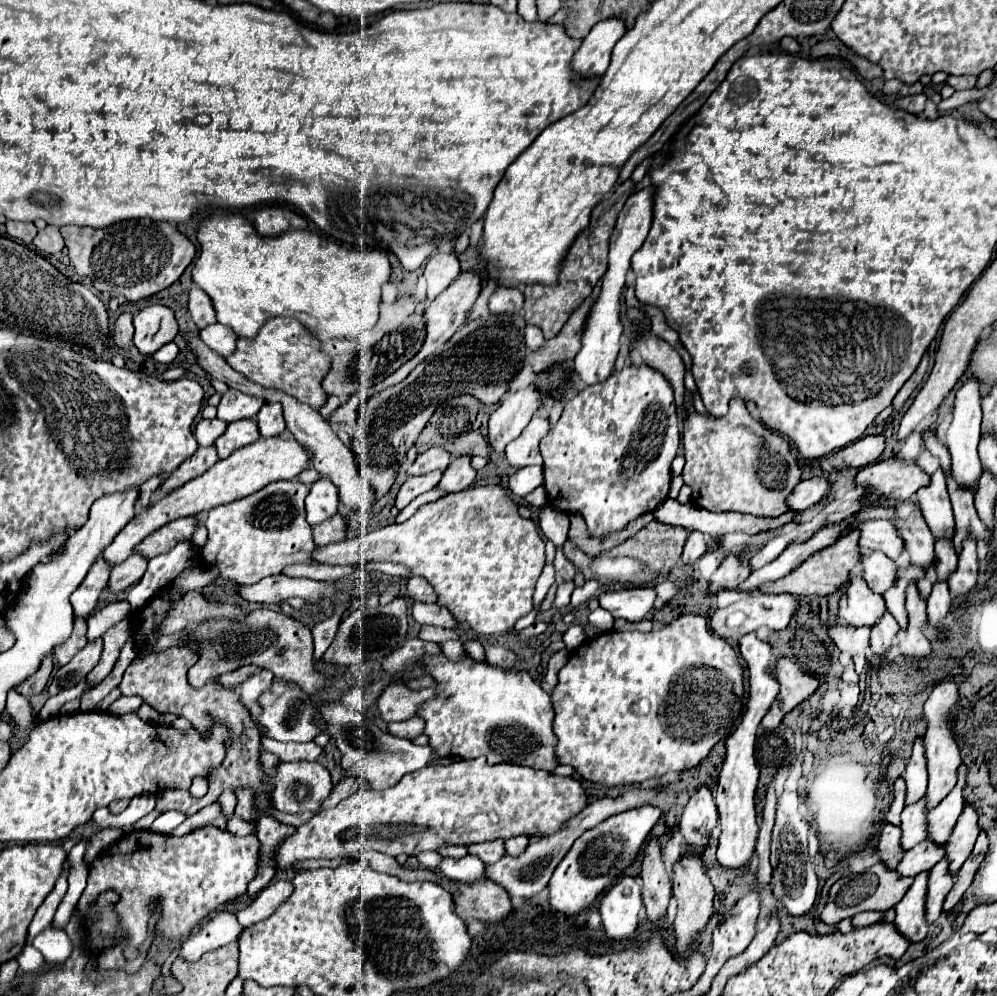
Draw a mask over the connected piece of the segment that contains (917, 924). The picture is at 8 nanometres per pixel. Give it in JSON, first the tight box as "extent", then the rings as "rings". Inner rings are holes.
{"extent":[893,872,927,944],"rings":[[[927,872],[915,876],[915,882],[903,896],[903,900],[895,906],[893,926],[907,938],[911,944],[921,942],[927,936],[925,922],[925,892],[927,892]]]}

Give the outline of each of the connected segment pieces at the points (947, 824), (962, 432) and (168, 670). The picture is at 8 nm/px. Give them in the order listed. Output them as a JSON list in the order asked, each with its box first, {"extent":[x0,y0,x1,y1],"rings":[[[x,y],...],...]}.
[{"extent":[927,764,967,844],"rings":[[[961,764],[959,768],[959,782],[951,790],[951,794],[927,814],[927,840],[933,844],[945,844],[959,814],[963,812],[963,786],[965,786],[967,766]]]},{"extent":[945,380,981,490],"rings":[[[967,380],[955,394],[955,406],[953,406],[953,422],[947,428],[945,434],[945,444],[949,448],[953,466],[951,466],[951,474],[953,478],[965,486],[975,490],[977,480],[981,476],[981,462],[977,456],[977,444],[979,444],[979,436],[981,436],[981,394],[979,394],[979,384],[975,380]]]},{"extent":[119,648,271,816],"rings":[[[169,648],[165,652],[151,652],[143,658],[135,658],[131,662],[131,666],[125,670],[123,682],[119,684],[123,696],[141,696],[143,702],[147,702],[151,708],[155,708],[159,714],[175,714],[175,716],[183,716],[187,718],[201,734],[203,738],[211,736],[211,728],[215,722],[227,726],[229,734],[231,734],[231,742],[227,746],[227,754],[225,760],[221,762],[221,766],[217,766],[215,770],[211,770],[211,774],[207,774],[209,780],[209,794],[203,798],[195,798],[191,796],[188,790],[165,790],[163,794],[157,796],[157,810],[179,810],[187,816],[199,812],[201,808],[213,804],[217,800],[217,796],[225,790],[225,788],[253,788],[257,794],[257,806],[259,808],[267,808],[269,806],[269,792],[271,788],[263,784],[263,770],[259,764],[259,730],[255,726],[255,722],[251,720],[249,710],[245,710],[239,702],[239,694],[235,694],[235,690],[219,686],[215,680],[207,682],[201,690],[195,690],[189,682],[187,682],[187,670],[197,662],[197,654],[187,650],[187,648]]]}]

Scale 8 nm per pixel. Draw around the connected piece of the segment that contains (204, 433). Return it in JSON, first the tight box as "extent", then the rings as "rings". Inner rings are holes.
{"extent":[195,418,227,446],"rings":[[[215,418],[215,420],[201,420],[195,428],[195,438],[199,442],[199,446],[211,446],[215,442],[215,438],[219,438],[223,434],[223,430],[227,428],[227,422]]]}

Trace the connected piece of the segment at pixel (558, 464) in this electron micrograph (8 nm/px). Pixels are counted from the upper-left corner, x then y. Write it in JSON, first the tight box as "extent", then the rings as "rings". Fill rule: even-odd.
{"extent":[539,364,679,536],"rings":[[[647,364],[623,366],[623,370],[613,372],[607,382],[581,388],[565,402],[559,422],[543,436],[543,442],[539,444],[545,460],[543,468],[549,504],[565,514],[581,514],[593,536],[619,532],[637,516],[649,510],[653,512],[667,498],[671,460],[679,448],[679,422],[675,410],[677,406],[669,380]]]}

